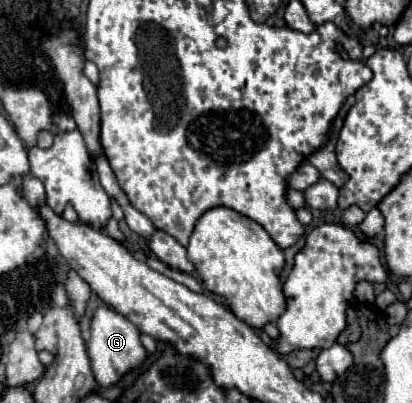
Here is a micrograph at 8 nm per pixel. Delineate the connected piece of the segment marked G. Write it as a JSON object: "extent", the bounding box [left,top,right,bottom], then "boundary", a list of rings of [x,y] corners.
{"extent":[88,305,146,387],"boundary":[[[100,305],[94,311],[94,317],[90,321],[90,339],[88,339],[88,357],[92,357],[92,373],[100,387],[114,385],[124,373],[138,367],[144,357],[146,349],[140,343],[140,331],[138,327],[120,315],[118,311],[110,309],[108,305]]]}

